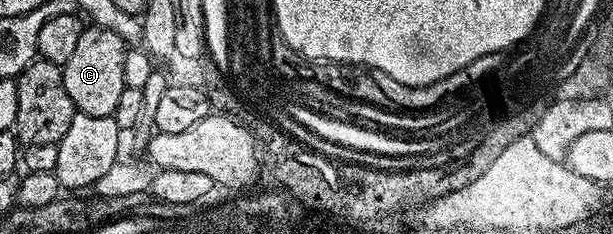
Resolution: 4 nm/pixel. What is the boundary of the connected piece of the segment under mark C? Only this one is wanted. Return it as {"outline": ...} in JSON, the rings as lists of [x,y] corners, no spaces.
{"outline":[[[84,27],[73,54],[62,64],[65,94],[74,102],[78,111],[94,116],[114,116],[117,102],[121,102],[125,82],[125,54],[128,45],[109,28]]]}

